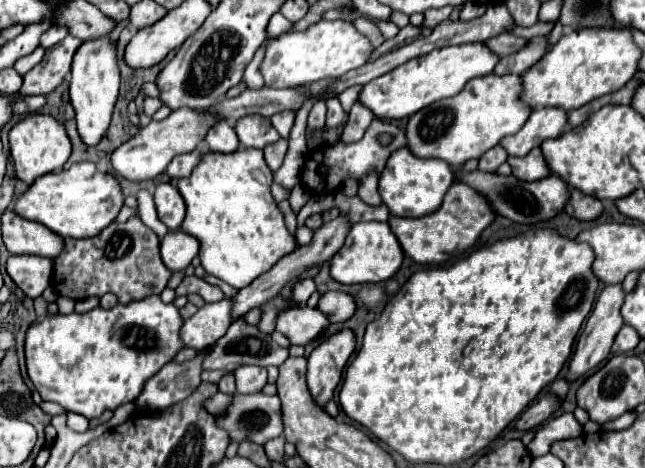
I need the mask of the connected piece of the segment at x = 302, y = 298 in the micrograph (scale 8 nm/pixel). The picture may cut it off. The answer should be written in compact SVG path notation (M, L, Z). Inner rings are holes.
M304 280L304 282L298 282L298 284L296 284L296 300L298 300L300 304L306 304L308 298L310 298L314 292L316 292L316 286L314 286L312 280Z

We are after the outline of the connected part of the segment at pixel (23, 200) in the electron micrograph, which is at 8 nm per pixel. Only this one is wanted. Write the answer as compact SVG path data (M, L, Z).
M78 162L68 170L56 170L36 178L36 182L20 196L14 210L26 220L44 224L62 238L92 238L116 220L122 206L124 196L118 178L100 172L92 162Z

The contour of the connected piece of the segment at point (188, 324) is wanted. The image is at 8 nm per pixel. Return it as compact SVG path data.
M228 298L214 304L204 304L192 318L184 322L182 342L184 346L204 350L222 338L230 324L232 320L228 320Z

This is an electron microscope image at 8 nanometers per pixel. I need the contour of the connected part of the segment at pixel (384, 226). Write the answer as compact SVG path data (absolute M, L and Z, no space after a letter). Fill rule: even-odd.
M356 222L344 246L330 260L330 276L340 284L376 284L392 278L404 260L404 252L388 222Z

